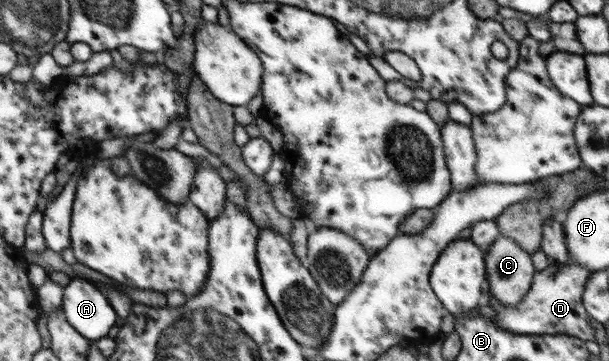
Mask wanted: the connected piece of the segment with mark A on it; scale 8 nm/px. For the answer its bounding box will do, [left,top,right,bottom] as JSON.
[62,278,118,342]

